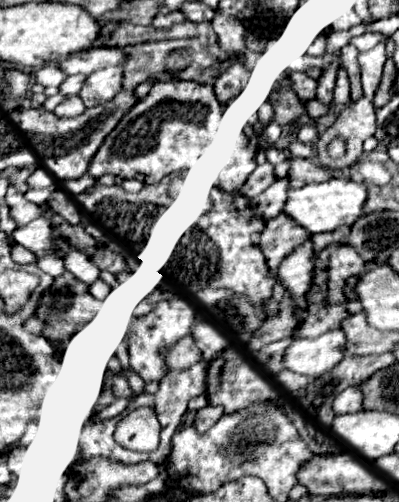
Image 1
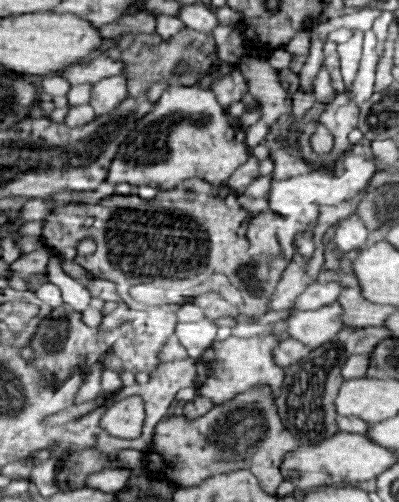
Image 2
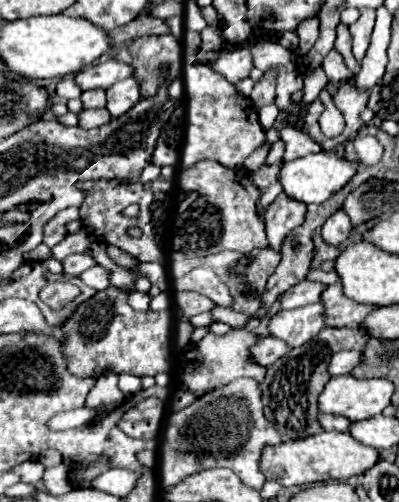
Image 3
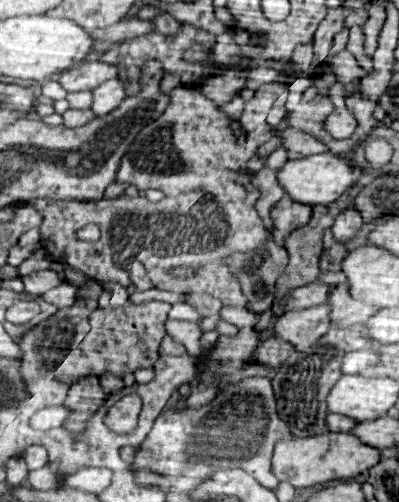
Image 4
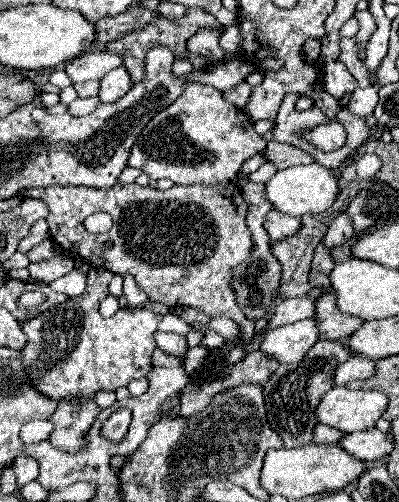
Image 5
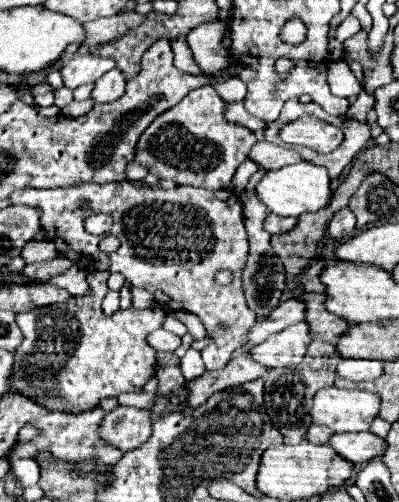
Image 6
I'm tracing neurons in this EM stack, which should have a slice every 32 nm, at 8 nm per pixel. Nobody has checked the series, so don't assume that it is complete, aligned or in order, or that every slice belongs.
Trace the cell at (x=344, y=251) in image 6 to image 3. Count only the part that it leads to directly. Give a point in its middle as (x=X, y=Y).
(x=398, y=236)

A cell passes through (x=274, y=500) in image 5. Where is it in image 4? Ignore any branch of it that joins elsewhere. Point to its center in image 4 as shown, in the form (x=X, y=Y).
(x=286, y=492)

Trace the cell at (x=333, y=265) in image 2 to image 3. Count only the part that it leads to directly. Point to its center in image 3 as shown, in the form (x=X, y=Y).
(x=324, y=256)

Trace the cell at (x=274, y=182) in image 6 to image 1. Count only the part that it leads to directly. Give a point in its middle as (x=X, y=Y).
(x=320, y=207)

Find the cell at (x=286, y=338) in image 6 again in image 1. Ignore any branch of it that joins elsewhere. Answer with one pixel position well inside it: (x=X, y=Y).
(x=312, y=357)

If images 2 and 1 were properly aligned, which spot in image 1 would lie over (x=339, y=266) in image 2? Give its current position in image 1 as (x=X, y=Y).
(x=336, y=293)

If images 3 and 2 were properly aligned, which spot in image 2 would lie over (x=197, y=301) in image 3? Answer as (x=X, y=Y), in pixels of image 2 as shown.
(x=215, y=304)

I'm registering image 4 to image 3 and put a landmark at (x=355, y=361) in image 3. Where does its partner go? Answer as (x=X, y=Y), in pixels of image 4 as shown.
(x=365, y=361)

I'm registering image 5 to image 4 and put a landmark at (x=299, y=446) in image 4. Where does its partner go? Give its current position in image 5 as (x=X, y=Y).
(x=290, y=457)

